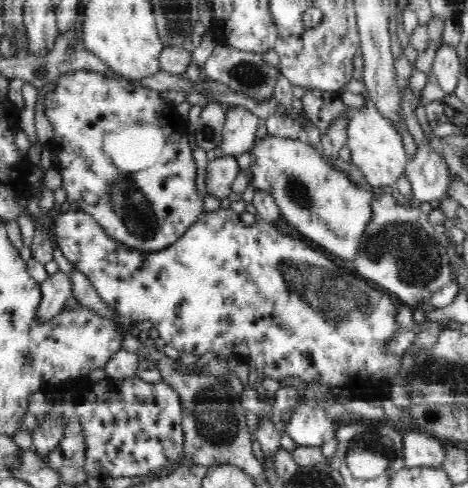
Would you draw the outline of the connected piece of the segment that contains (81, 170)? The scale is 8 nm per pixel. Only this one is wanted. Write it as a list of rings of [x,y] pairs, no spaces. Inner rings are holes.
[[[78,70],[57,76],[52,88],[45,95],[44,104],[42,106],[55,132],[50,142],[50,148],[54,155],[57,156],[62,187],[66,190],[68,198],[77,200],[79,210],[90,214],[97,221],[97,224],[100,224],[101,228],[104,228],[104,231],[117,242],[121,242],[131,249],[144,252],[165,251],[165,248],[175,244],[175,242],[185,234],[189,226],[205,211],[203,208],[203,199],[201,199],[197,191],[197,167],[188,137],[186,135],[185,140],[176,141],[172,139],[173,132],[177,132],[177,128],[179,128],[177,124],[183,124],[183,120],[179,118],[181,122],[179,122],[179,120],[171,120],[171,122],[169,122],[169,118],[173,118],[173,116],[171,116],[171,114],[165,114],[167,106],[165,106],[160,93],[159,90],[142,87],[127,79],[109,77],[100,72]]]

